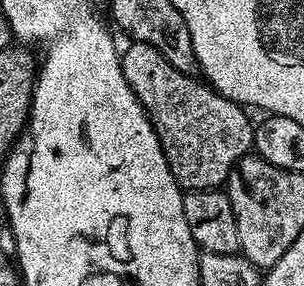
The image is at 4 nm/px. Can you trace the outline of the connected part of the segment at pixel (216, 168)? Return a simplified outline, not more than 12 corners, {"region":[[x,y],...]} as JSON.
{"region":[[131,42],[123,75],[184,191],[222,187],[248,111]]}

